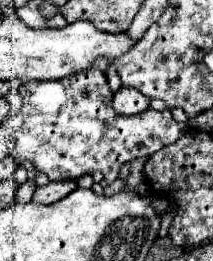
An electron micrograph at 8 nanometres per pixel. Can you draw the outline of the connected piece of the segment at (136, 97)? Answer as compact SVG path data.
M122 88L120 92L114 94L112 98L112 108L120 114L120 116L134 116L140 114L144 110L148 110L150 106L150 98L142 96L138 90L134 88Z

